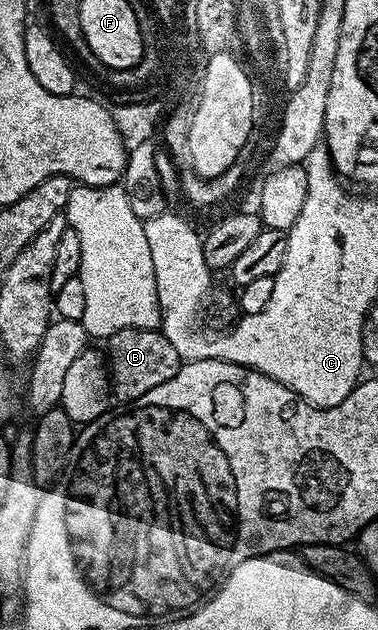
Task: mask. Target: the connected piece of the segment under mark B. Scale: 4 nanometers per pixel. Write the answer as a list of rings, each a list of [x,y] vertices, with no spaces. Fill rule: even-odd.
[[[139,327],[122,329],[106,341],[107,368],[111,378],[111,392],[118,402],[132,403],[156,385],[163,384],[180,369],[182,360],[172,343],[161,333],[161,330],[144,330]]]

